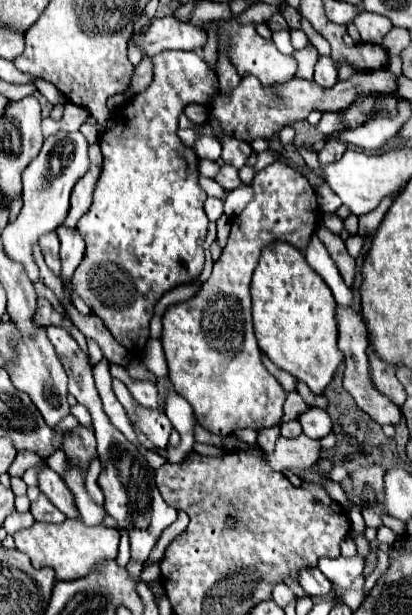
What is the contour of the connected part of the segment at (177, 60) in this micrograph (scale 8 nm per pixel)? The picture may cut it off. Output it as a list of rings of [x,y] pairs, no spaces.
[[[162,51],[158,55],[152,57],[152,65],[154,65],[154,81],[150,83],[150,87],[142,93],[138,93],[122,111],[120,115],[116,117],[116,127],[112,131],[106,131],[102,137],[100,137],[100,147],[102,147],[102,155],[104,155],[104,165],[102,165],[102,173],[100,173],[100,179],[96,183],[96,189],[94,189],[94,201],[88,209],[88,213],[78,221],[76,229],[82,233],[84,241],[86,241],[86,253],[84,253],[84,259],[82,263],[78,265],[74,277],[72,277],[72,293],[78,295],[88,307],[90,311],[102,319],[102,323],[108,327],[108,331],[112,333],[112,337],[122,345],[126,347],[128,355],[130,357],[140,357],[142,355],[142,349],[150,337],[150,319],[154,315],[154,305],[158,303],[158,299],[178,287],[178,285],[186,285],[186,283],[192,283],[194,279],[200,277],[202,269],[204,269],[204,237],[206,237],[206,229],[208,229],[208,217],[204,213],[204,201],[206,201],[206,193],[200,189],[198,185],[198,157],[196,153],[186,147],[178,137],[176,137],[176,129],[178,129],[178,117],[180,113],[184,111],[186,105],[191,103],[198,103],[202,105],[208,105],[212,101],[212,95],[218,93],[218,79],[214,75],[208,75],[208,67],[204,63],[204,59],[194,53],[194,51]]]

